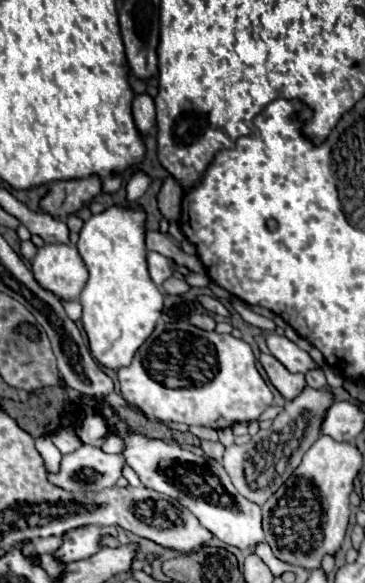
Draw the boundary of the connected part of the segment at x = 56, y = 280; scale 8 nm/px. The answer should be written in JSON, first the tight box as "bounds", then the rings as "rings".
{"bounds":[32,243,88,301],"rings":[[[66,243],[40,247],[32,259],[32,273],[44,289],[64,301],[78,299],[88,281],[88,269],[78,249]]]}

